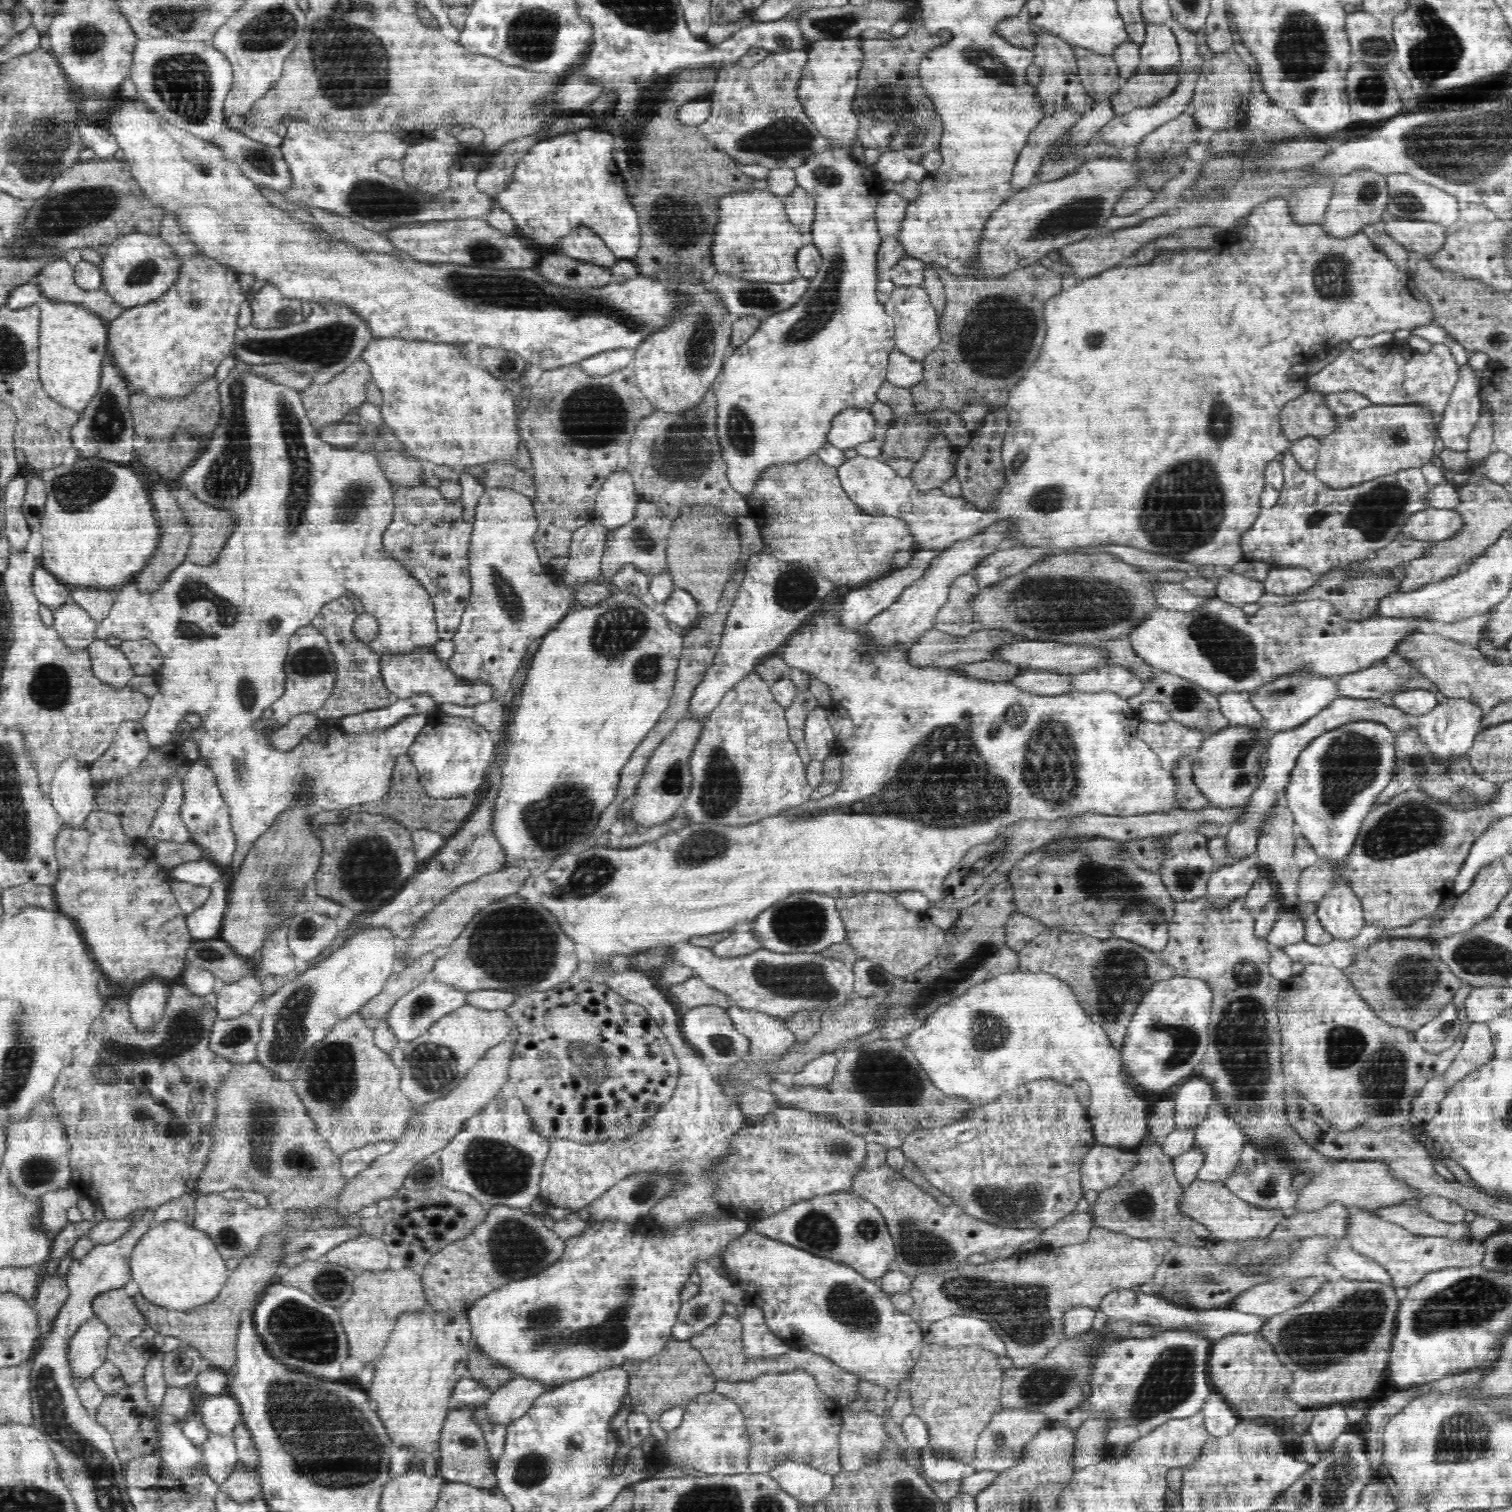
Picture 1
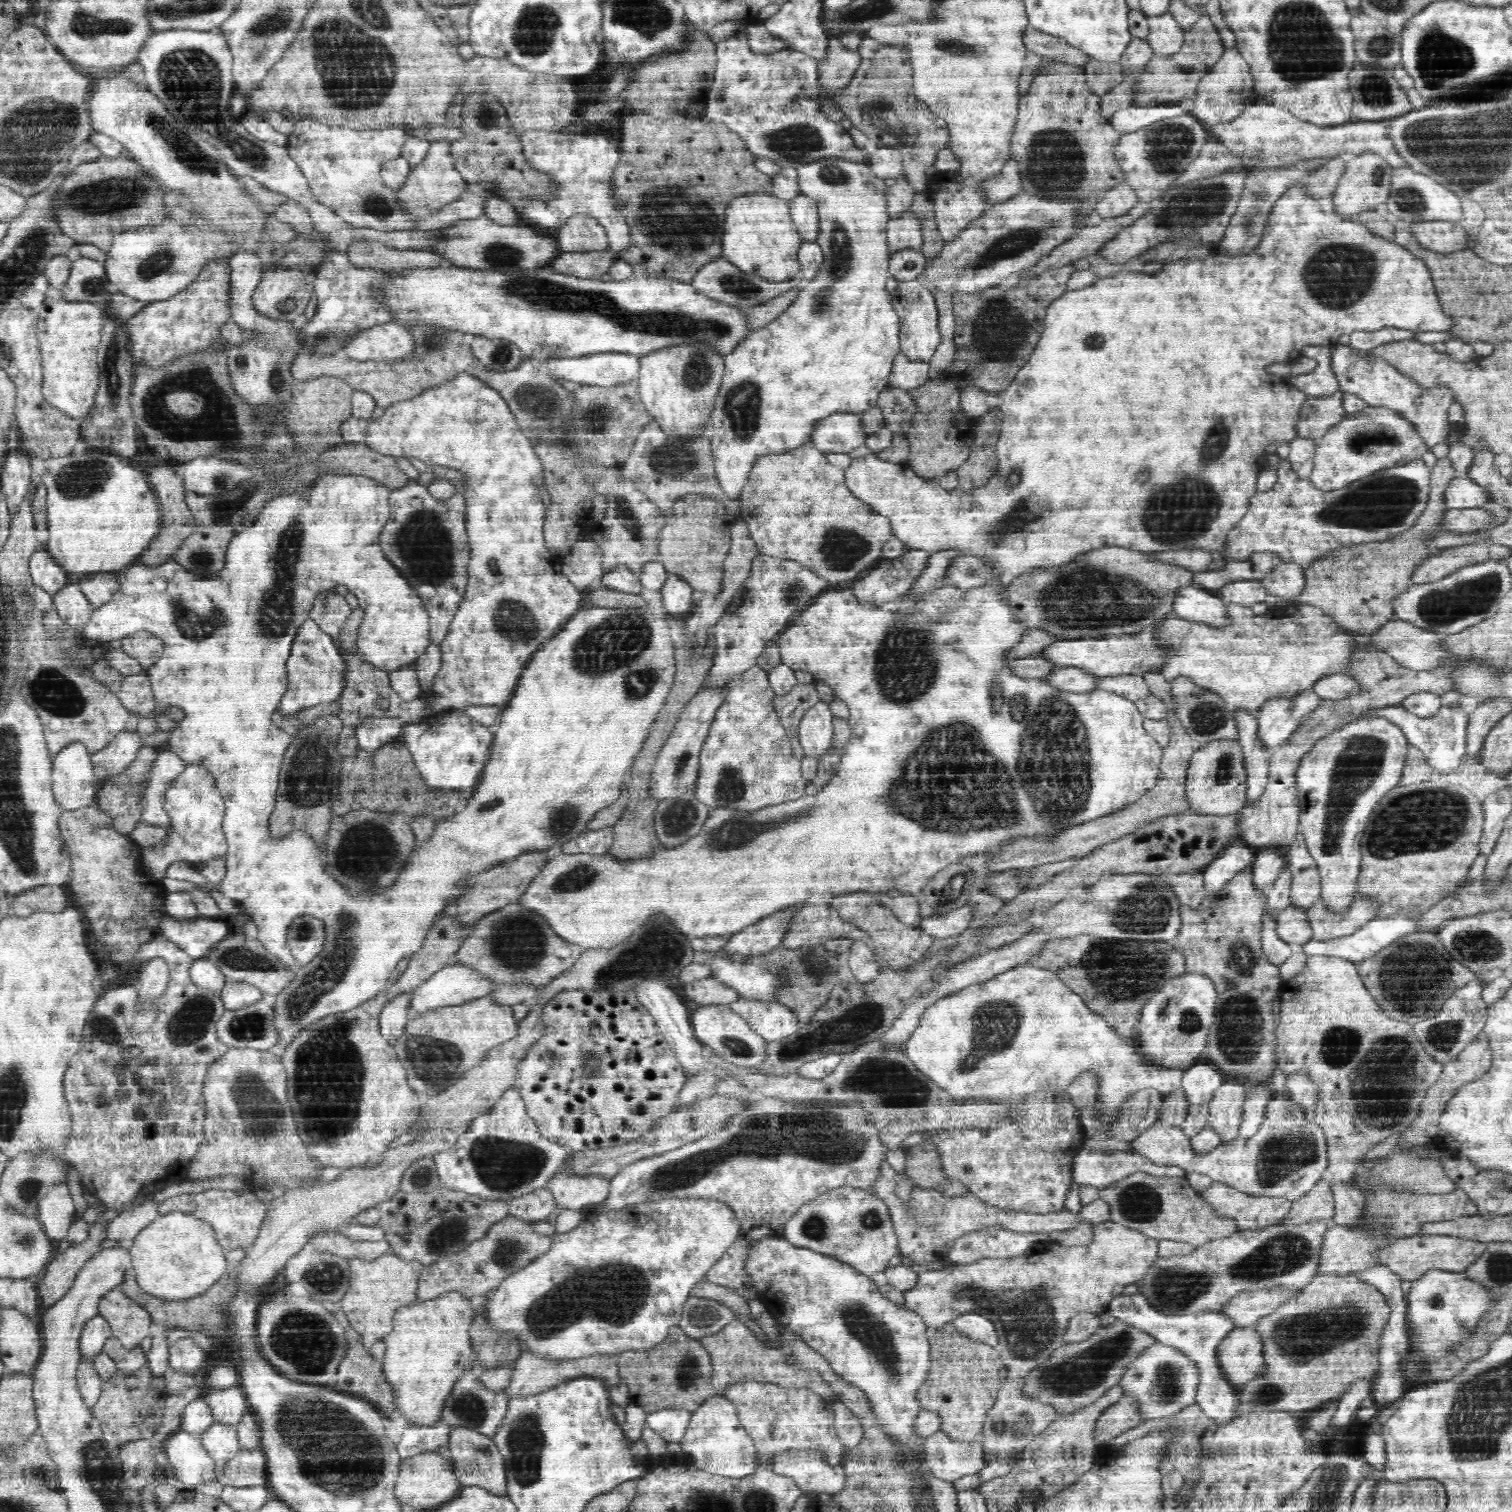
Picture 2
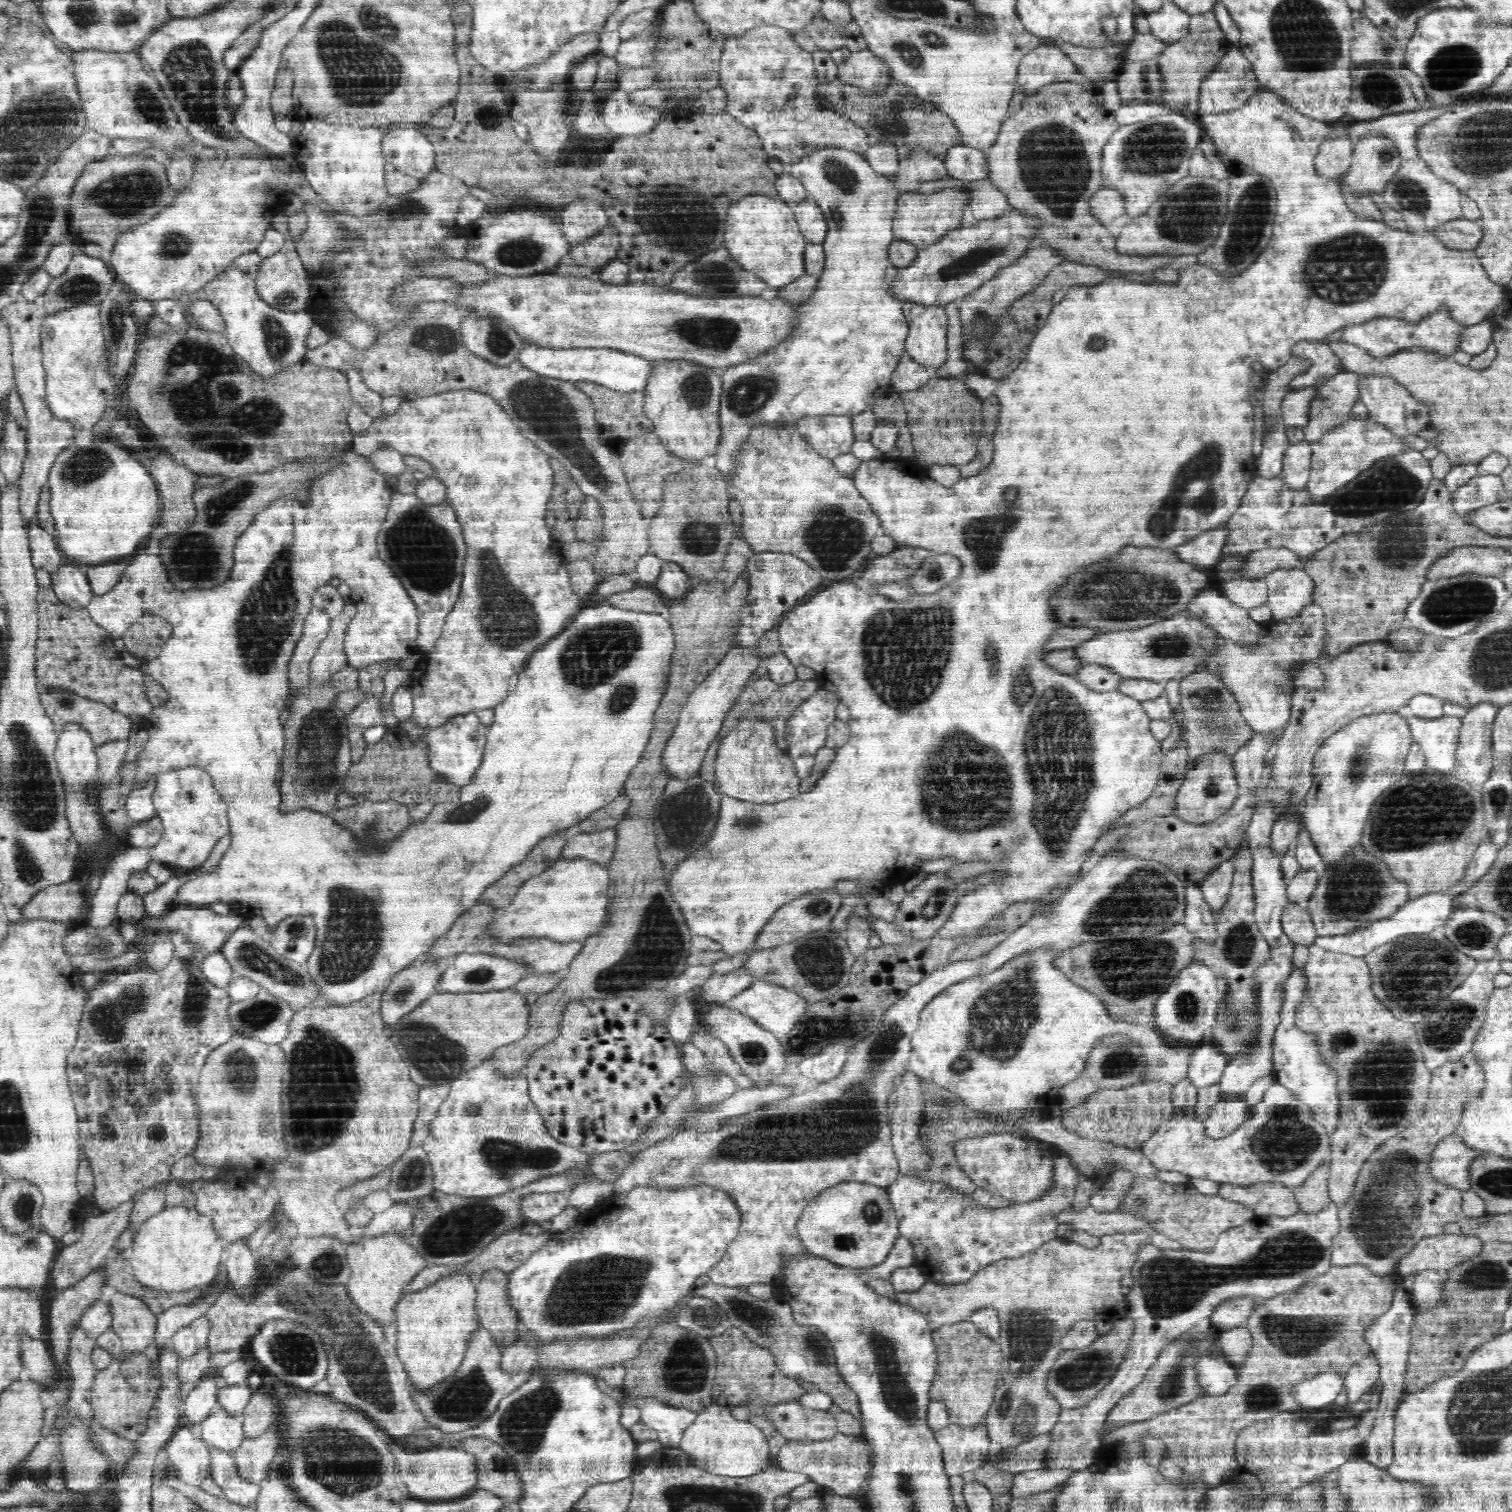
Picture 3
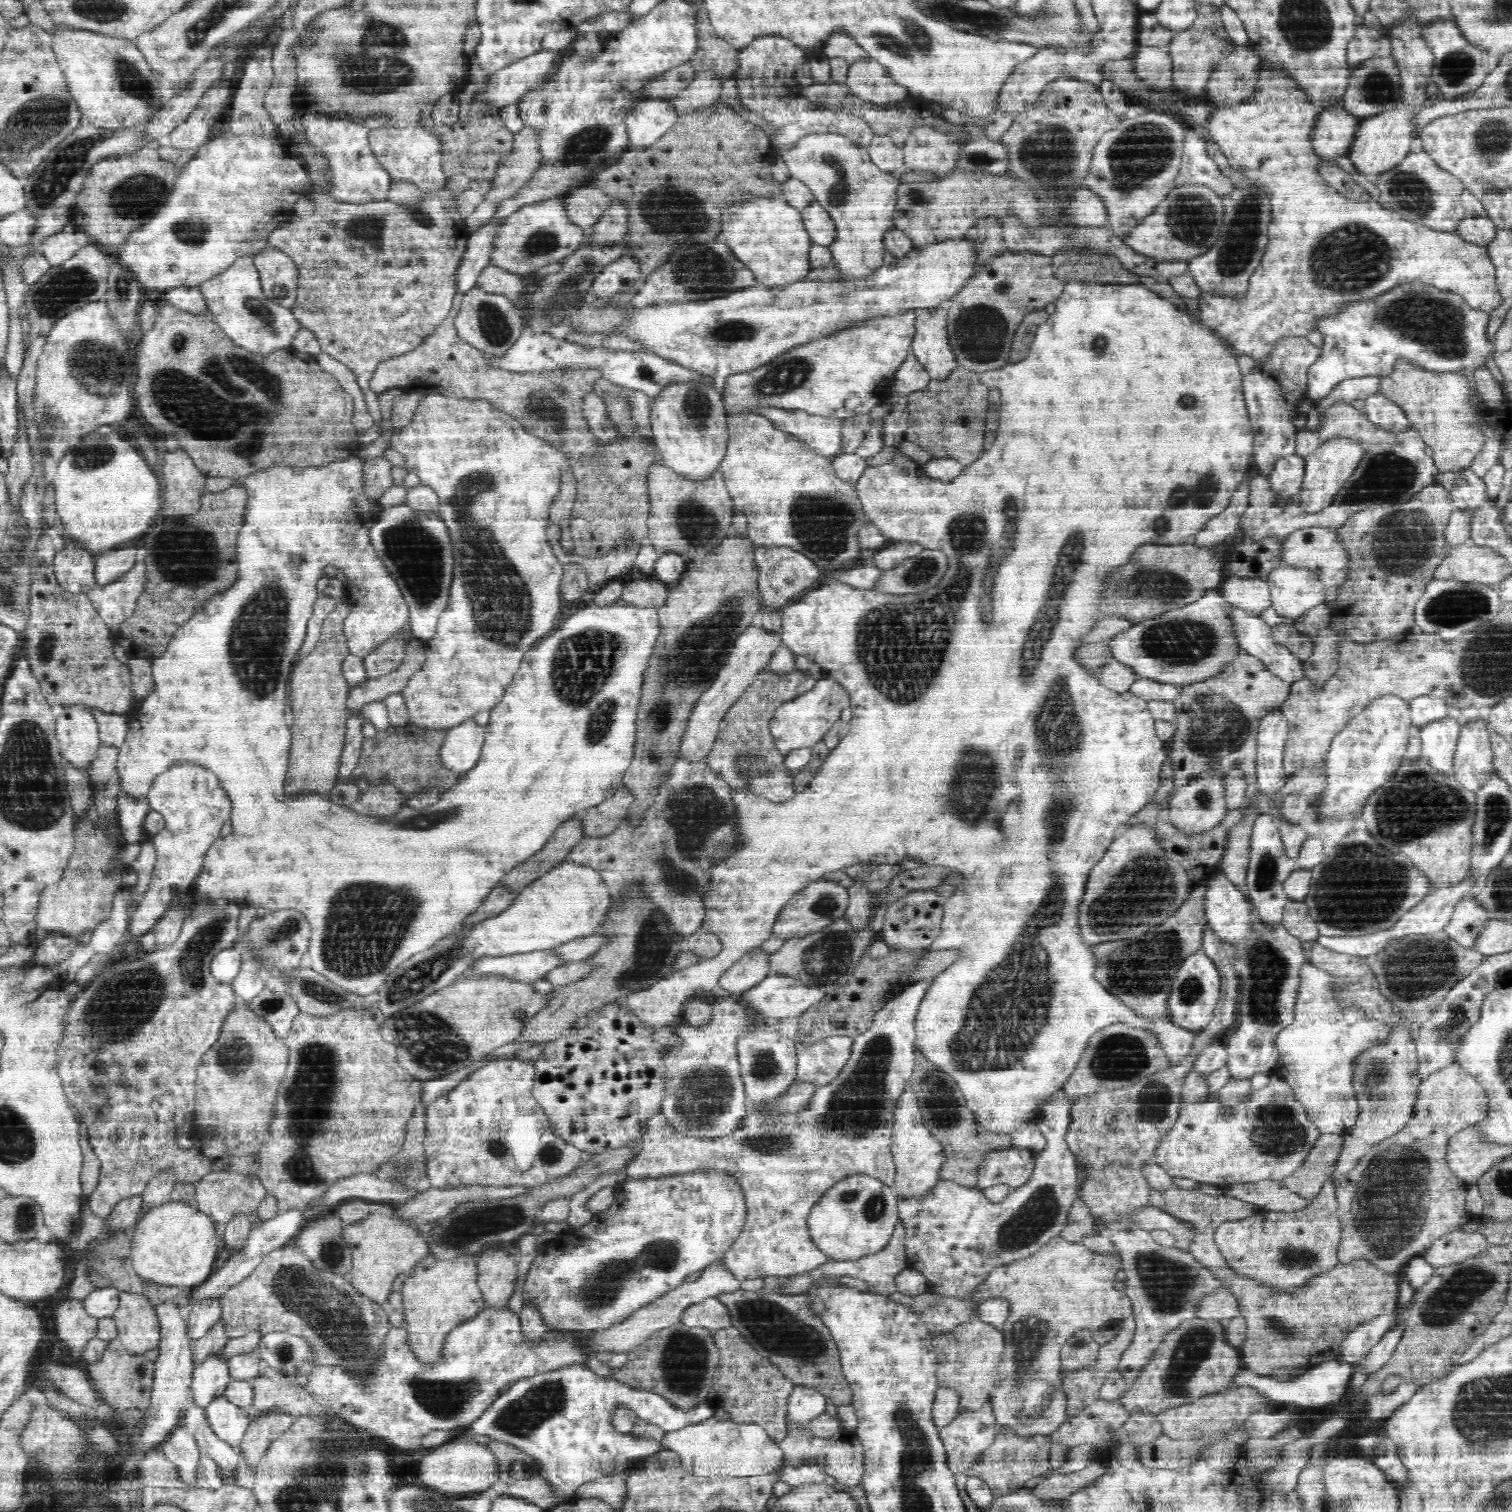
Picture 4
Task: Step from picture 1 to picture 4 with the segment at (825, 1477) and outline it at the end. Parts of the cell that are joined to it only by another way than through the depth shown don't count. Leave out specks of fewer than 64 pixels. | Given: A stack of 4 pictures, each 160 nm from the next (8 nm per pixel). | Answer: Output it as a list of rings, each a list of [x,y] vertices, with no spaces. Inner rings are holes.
[[[796,1385],[790,1396],[786,1398],[785,1418],[786,1436],[779,1445],[785,1454],[786,1464],[800,1465],[805,1462],[815,1462],[822,1465],[830,1476],[835,1476],[842,1484],[860,1484],[863,1476],[863,1446],[854,1432],[843,1432],[830,1438],[820,1438],[811,1431],[810,1424],[819,1416],[826,1415],[828,1400],[824,1391],[819,1388]]]

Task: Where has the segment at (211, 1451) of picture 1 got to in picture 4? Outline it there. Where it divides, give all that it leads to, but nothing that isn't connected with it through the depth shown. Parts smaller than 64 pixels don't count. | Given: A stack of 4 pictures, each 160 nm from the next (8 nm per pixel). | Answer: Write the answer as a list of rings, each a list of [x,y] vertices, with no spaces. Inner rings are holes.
[[[224,1394],[208,1404],[206,1414],[214,1432],[233,1447],[239,1444],[251,1422],[247,1409],[236,1406]]]

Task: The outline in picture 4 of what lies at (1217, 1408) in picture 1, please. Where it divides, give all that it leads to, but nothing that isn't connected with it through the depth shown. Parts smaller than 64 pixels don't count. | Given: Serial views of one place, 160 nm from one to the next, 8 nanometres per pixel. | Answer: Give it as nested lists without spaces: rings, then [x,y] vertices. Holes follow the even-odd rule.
[[[1336,1358],[1321,1361],[1320,1364],[1311,1366],[1307,1375],[1304,1375],[1304,1380],[1296,1382],[1296,1384],[1277,1384],[1276,1380],[1270,1380],[1268,1374],[1259,1375],[1245,1368],[1239,1374],[1237,1380],[1242,1387],[1252,1387],[1261,1393],[1268,1400],[1276,1403],[1291,1403],[1302,1404],[1302,1406],[1318,1406],[1318,1404],[1328,1404],[1343,1398],[1344,1388],[1351,1380],[1351,1375],[1354,1372],[1354,1367],[1351,1364],[1338,1361]]]

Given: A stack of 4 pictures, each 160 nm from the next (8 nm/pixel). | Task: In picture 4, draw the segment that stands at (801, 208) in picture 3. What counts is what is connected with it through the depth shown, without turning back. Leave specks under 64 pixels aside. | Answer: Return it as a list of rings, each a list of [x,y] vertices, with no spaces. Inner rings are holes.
[[[817,201],[802,211],[804,224],[808,228],[809,235],[812,236],[813,244],[829,247],[834,244],[837,237],[836,221],[828,210],[824,209]]]

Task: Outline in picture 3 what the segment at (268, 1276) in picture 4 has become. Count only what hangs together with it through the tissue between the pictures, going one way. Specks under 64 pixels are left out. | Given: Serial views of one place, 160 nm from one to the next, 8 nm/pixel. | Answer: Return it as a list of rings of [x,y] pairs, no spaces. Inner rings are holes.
[[[292,1264],[282,1268],[282,1274],[272,1282],[272,1284],[264,1284],[264,1288],[258,1288],[250,1294],[242,1292],[245,1288],[235,1288],[226,1290],[221,1297],[209,1308],[207,1316],[212,1321],[212,1328],[208,1337],[208,1342],[198,1348],[194,1354],[186,1356],[180,1363],[179,1375],[184,1380],[184,1384],[198,1381],[211,1367],[211,1358],[214,1353],[222,1352],[222,1350],[234,1350],[234,1348],[242,1348],[252,1339],[260,1329],[275,1320],[284,1320],[298,1324],[300,1327],[306,1327],[308,1330],[320,1335],[320,1344],[324,1345],[324,1354],[328,1359],[327,1381],[331,1387],[332,1396],[326,1398],[334,1398],[338,1403],[344,1403],[350,1408],[360,1411],[364,1416],[368,1417],[375,1426],[384,1432],[384,1435],[390,1436],[397,1442],[405,1442],[406,1440],[418,1439],[419,1436],[431,1435],[432,1426],[416,1411],[416,1407],[412,1404],[412,1399],[408,1396],[408,1390],[405,1390],[406,1383],[405,1366],[398,1356],[396,1346],[389,1344],[384,1335],[384,1324],[380,1324],[371,1313],[364,1312],[362,1308],[358,1308],[354,1304],[354,1300],[349,1295],[346,1284],[331,1284],[320,1282],[308,1271],[301,1270]]]

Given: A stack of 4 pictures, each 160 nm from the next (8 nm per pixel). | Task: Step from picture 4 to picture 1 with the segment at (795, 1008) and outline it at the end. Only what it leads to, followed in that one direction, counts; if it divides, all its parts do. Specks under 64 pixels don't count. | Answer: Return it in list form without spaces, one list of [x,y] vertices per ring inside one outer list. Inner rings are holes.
[[[738,1005],[728,1007],[727,1011],[735,1021],[736,1028],[751,1040],[750,1061],[782,1056],[795,1041],[795,1034],[787,1027],[782,1016],[772,1016]]]

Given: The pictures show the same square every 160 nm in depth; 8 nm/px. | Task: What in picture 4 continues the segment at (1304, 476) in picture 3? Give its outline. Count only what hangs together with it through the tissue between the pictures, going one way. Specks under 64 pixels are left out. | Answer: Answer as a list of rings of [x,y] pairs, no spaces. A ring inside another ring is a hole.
[[[1298,455],[1279,460],[1272,472],[1268,472],[1268,491],[1272,493],[1269,502],[1272,507],[1283,507],[1298,496],[1303,479],[1305,461]]]

